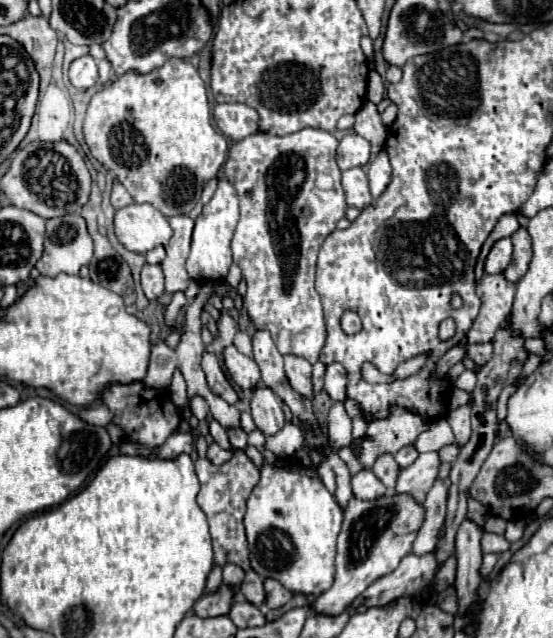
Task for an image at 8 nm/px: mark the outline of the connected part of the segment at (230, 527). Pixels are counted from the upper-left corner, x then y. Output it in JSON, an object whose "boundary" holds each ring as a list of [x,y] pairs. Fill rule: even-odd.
{"boundary":[[[236,451],[230,461],[216,467],[208,459],[198,459],[194,463],[196,475],[200,479],[200,493],[198,493],[198,505],[208,517],[210,523],[210,535],[214,545],[214,563],[224,565],[226,561],[232,561],[240,565],[244,571],[250,569],[248,561],[248,543],[244,535],[244,515],[246,515],[246,501],[260,481],[260,471],[254,467],[254,463],[244,455],[244,451]]]}

